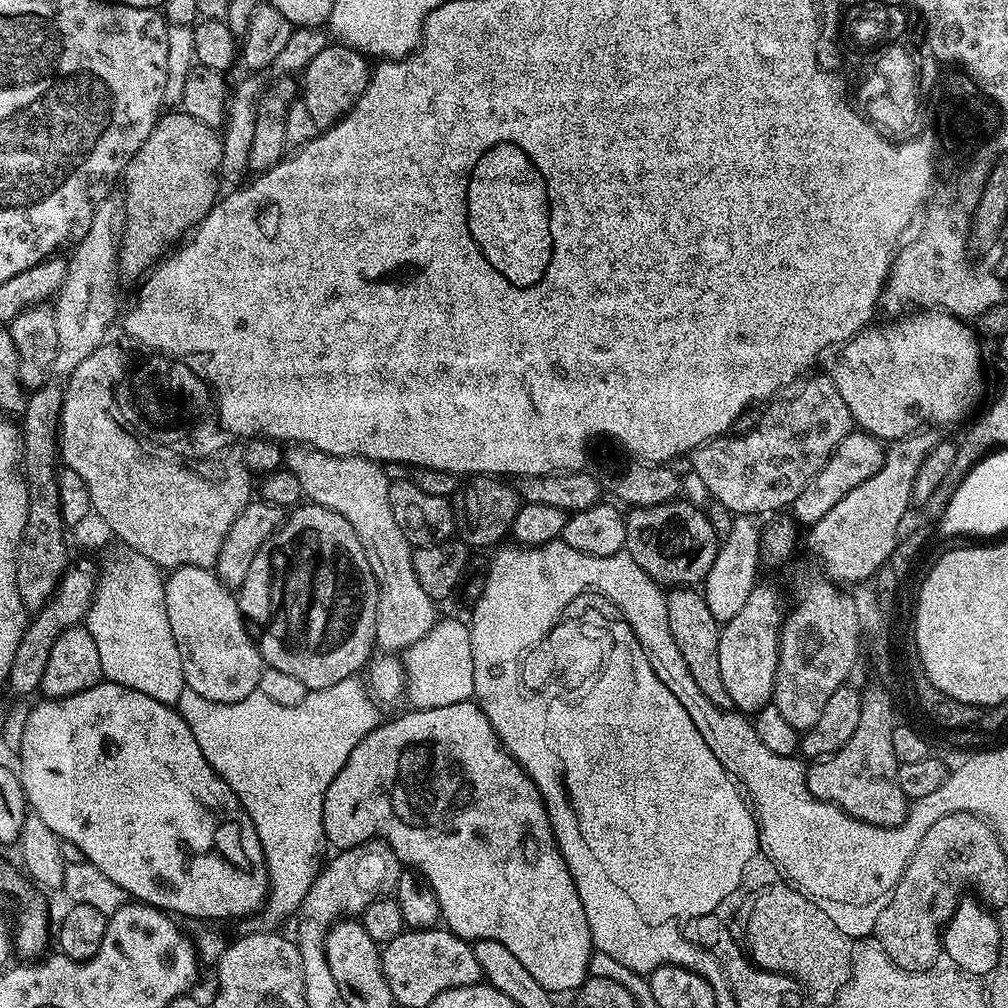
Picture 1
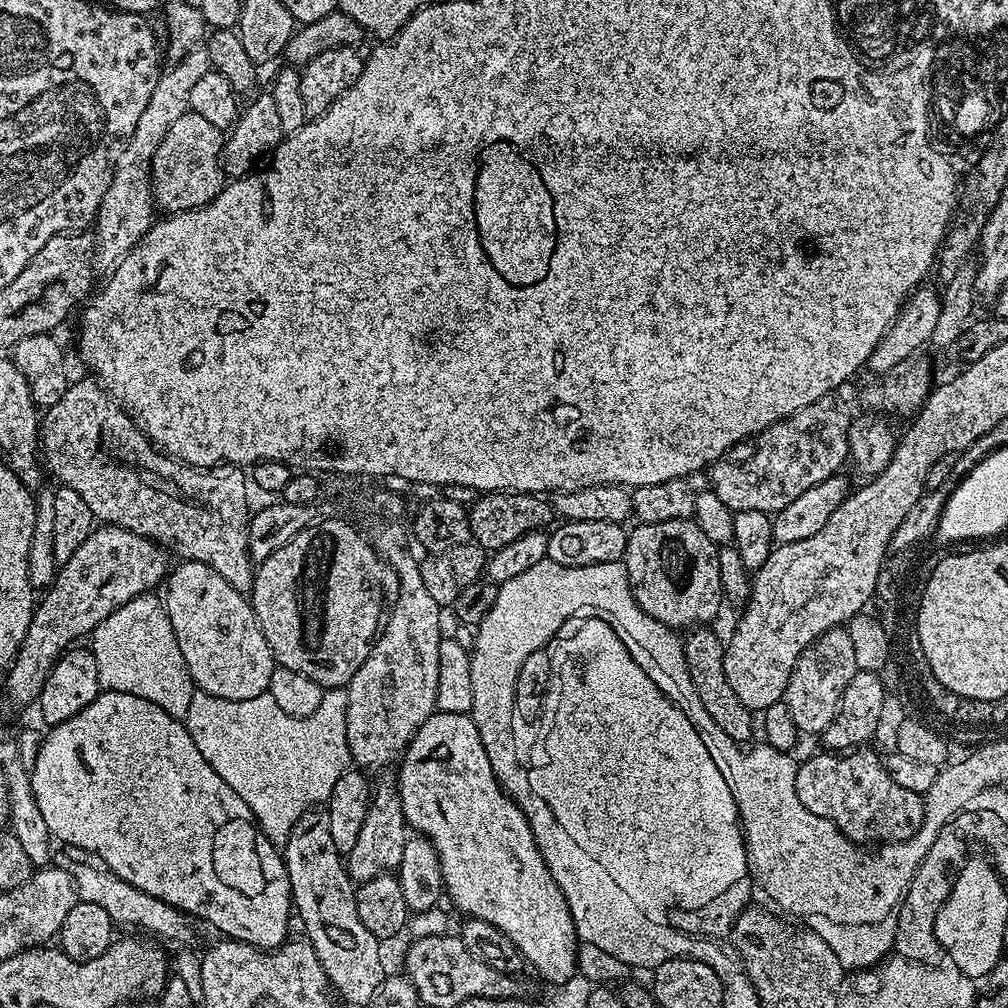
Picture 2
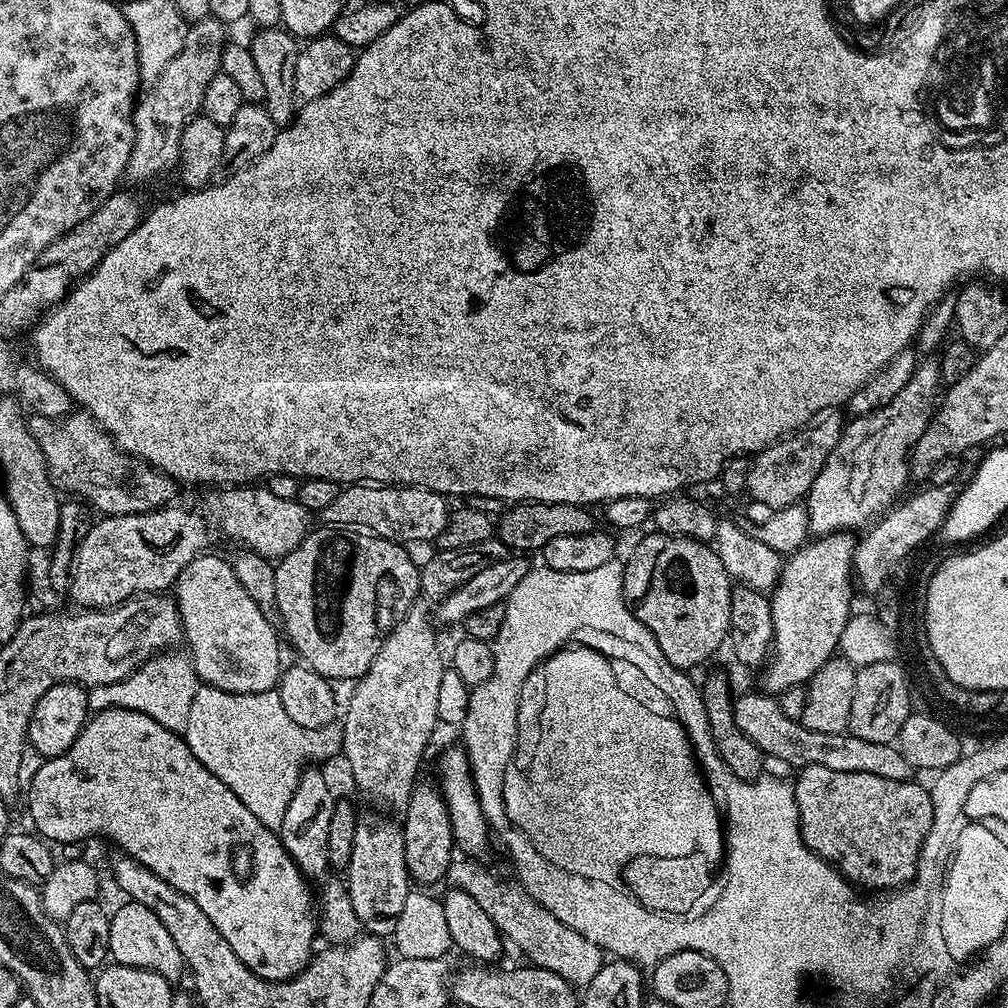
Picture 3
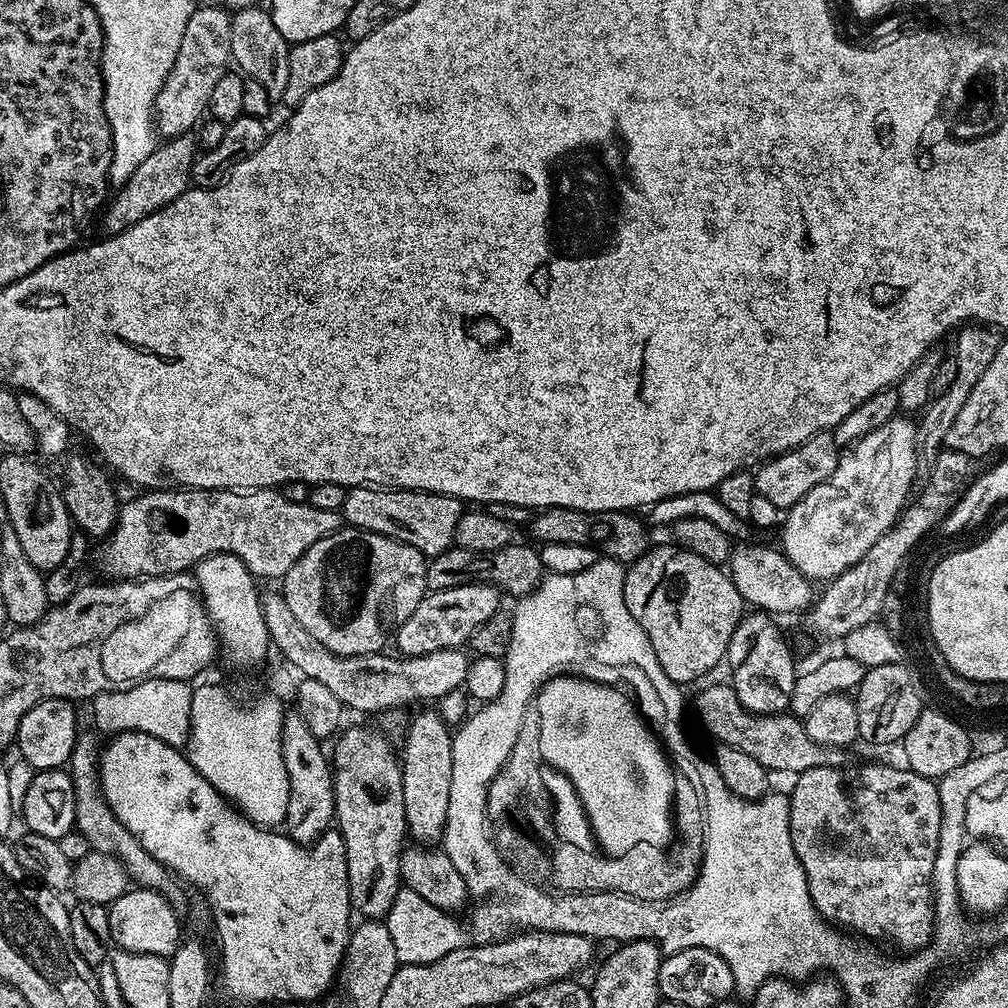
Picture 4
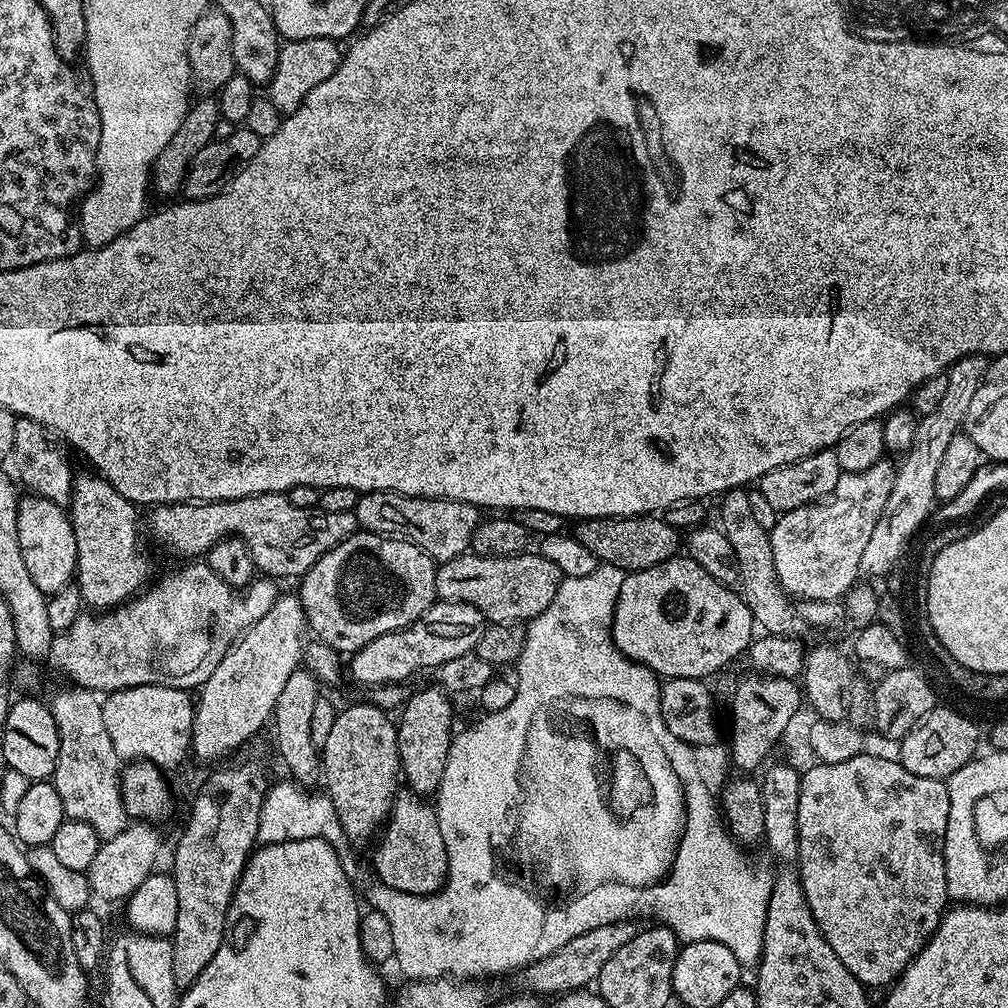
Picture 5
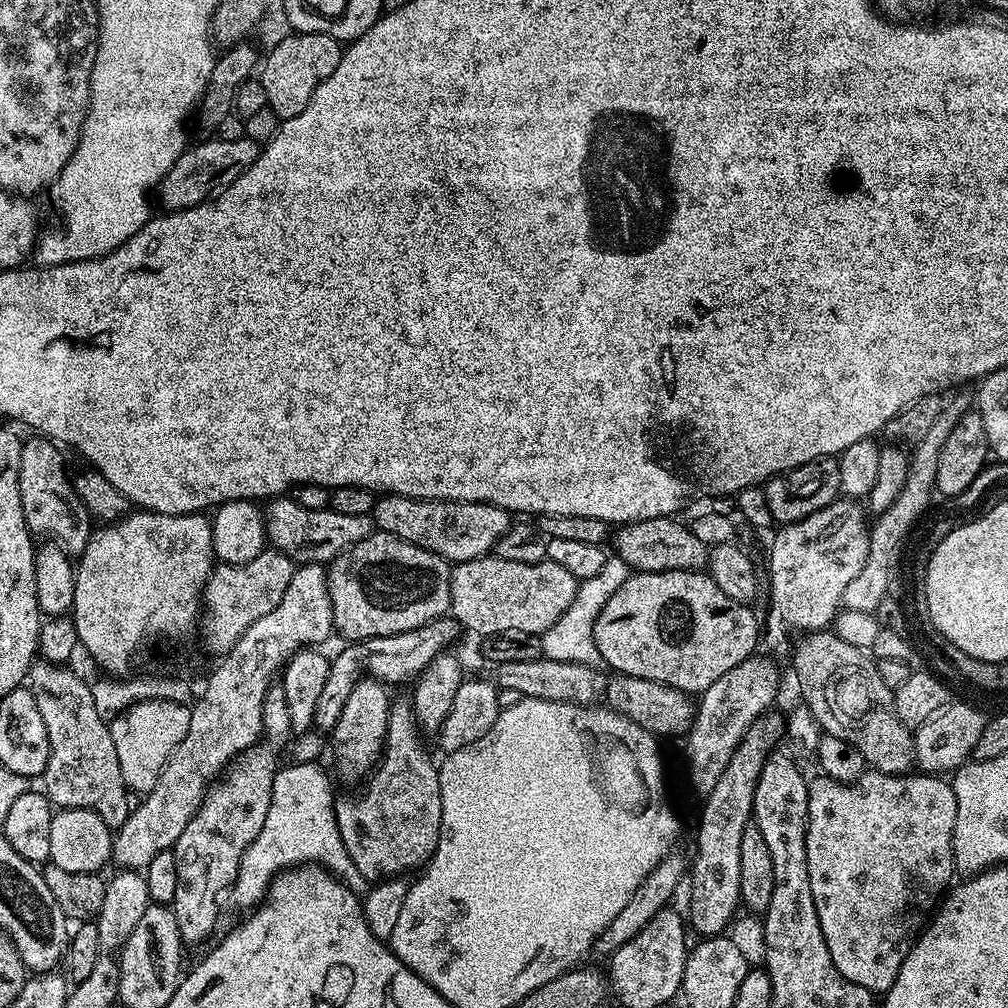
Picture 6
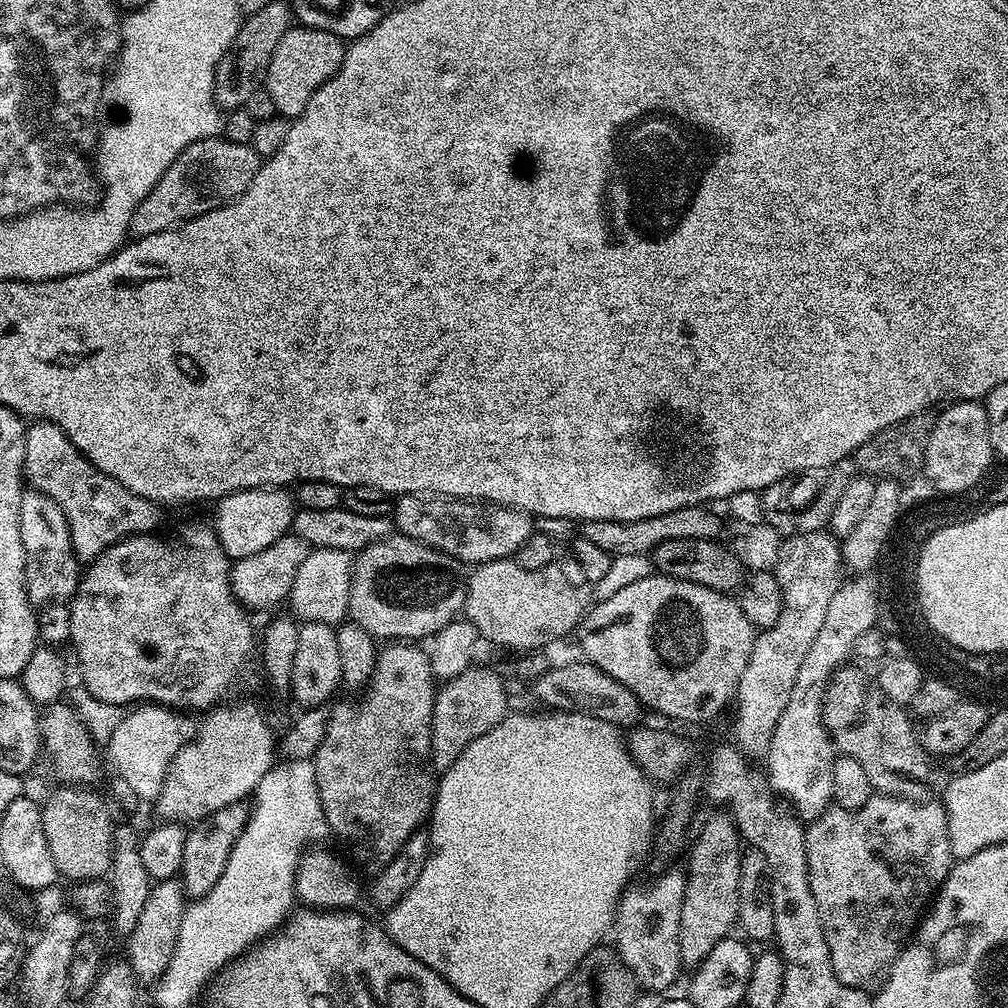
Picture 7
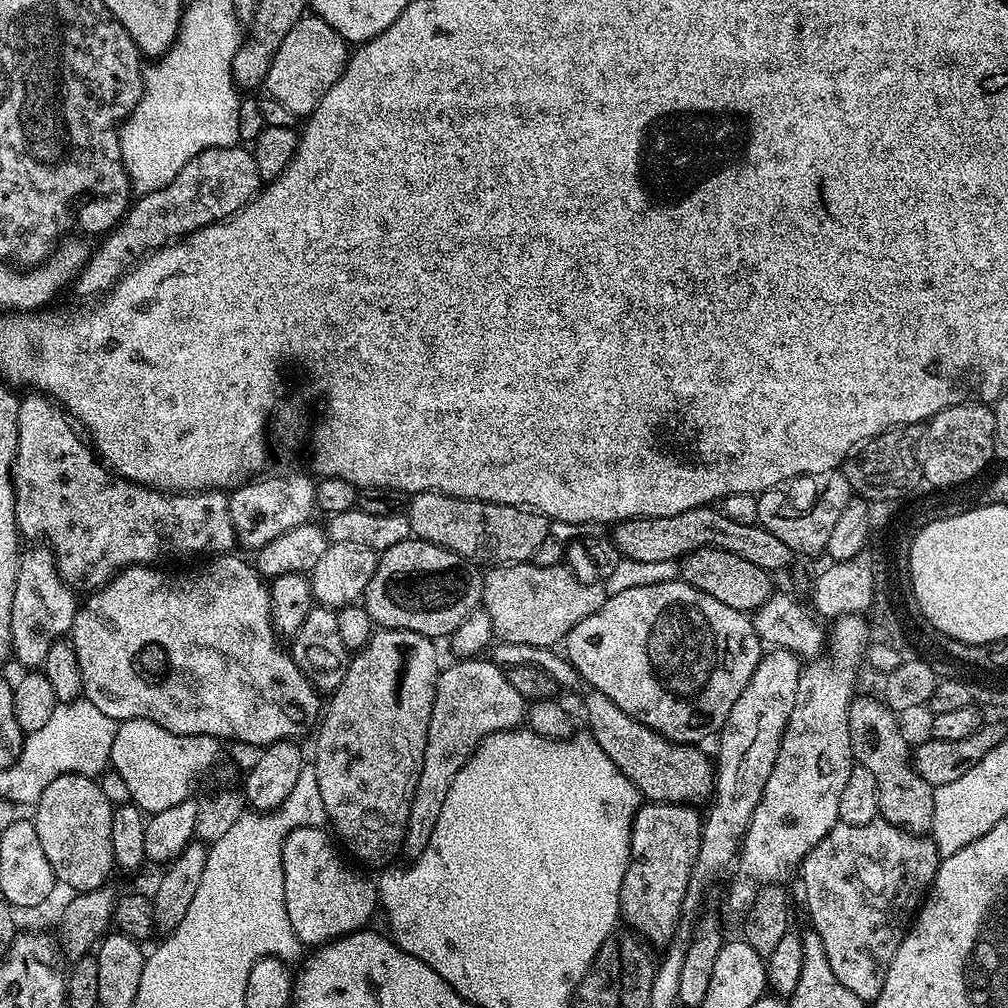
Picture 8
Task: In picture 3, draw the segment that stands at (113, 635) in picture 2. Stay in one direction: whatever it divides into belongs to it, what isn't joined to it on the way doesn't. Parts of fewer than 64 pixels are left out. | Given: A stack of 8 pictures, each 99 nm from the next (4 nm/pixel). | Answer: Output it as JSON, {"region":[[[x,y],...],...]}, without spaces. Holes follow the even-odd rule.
{"region":[[[164,650],[144,661],[124,680],[113,684],[100,684],[88,692],[88,707],[93,713],[111,708],[138,710],[148,714],[154,722],[166,726],[166,730],[183,733],[190,715],[190,706],[194,703],[194,694],[201,687],[200,680],[191,659],[187,655],[179,656],[176,650]]]}

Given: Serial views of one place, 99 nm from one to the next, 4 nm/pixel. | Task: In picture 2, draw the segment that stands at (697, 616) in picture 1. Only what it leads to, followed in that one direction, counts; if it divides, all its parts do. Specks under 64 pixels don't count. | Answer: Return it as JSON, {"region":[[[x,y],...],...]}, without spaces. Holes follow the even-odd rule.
{"region":[[[696,626],[683,637],[684,657],[690,674],[690,682],[698,694],[698,702],[702,702],[702,710],[718,722],[718,726],[735,744],[747,745],[752,736],[753,713],[742,706],[740,699],[734,695],[730,682],[726,682],[726,666],[724,665],[725,641],[708,626]]]}

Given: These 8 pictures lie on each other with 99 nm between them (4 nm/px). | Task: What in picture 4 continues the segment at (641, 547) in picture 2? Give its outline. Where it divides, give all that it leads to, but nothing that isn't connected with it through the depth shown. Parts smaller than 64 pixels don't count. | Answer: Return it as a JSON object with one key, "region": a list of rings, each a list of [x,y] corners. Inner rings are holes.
{"region":[[[675,543],[649,547],[624,574],[626,610],[650,638],[662,670],[674,683],[687,686],[726,657],[730,638],[746,613],[742,594],[721,565],[706,562]]]}

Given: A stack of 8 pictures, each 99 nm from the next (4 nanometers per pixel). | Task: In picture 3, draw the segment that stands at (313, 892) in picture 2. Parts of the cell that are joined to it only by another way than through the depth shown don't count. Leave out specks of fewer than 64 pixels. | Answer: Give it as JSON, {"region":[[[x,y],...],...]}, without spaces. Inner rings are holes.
{"region":[[[305,770],[300,776],[298,786],[294,790],[294,798],[290,798],[290,806],[286,806],[286,818],[282,818],[282,826],[278,829],[279,843],[284,845],[288,857],[300,869],[300,873],[309,881],[320,883],[318,892],[318,932],[324,936],[329,945],[341,946],[361,935],[358,914],[354,914],[354,906],[350,906],[350,894],[345,881],[340,880],[330,871],[328,862],[328,831],[330,822],[336,813],[337,797],[332,797],[332,788],[320,770]]]}

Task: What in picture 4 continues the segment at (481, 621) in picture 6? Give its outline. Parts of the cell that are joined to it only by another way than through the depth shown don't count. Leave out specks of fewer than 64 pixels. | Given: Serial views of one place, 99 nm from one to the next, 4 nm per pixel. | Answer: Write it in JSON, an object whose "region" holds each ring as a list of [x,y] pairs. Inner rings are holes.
{"region":[[[519,542],[507,544],[502,550],[493,552],[471,552],[465,548],[453,546],[428,560],[428,587],[434,592],[479,582],[492,584],[495,588],[499,588],[501,593],[508,595],[509,592],[513,598],[519,598],[534,591],[545,575],[539,551],[535,547],[527,548]]]}

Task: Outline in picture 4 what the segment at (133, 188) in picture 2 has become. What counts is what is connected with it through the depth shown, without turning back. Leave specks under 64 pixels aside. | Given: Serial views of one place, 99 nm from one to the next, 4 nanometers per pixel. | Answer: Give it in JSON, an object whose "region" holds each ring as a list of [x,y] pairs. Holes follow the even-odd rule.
{"region":[[[219,6],[197,7],[190,14],[190,22],[186,22],[186,34],[182,34],[182,46],[178,46],[178,58],[174,58],[174,66],[162,90],[158,90],[154,123],[161,137],[171,138],[191,133],[205,119],[210,93],[218,78],[230,71],[233,63],[231,29],[231,15]]]}

